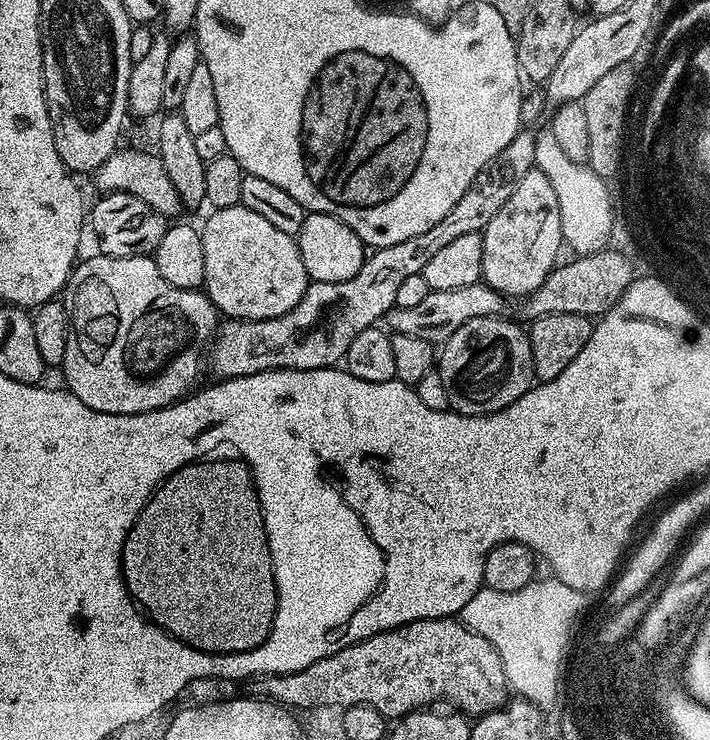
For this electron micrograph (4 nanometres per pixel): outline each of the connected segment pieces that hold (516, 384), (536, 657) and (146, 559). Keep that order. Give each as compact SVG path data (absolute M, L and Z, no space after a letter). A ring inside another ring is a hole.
M503 315L470 318L466 326L458 326L454 334L444 343L438 352L438 371L446 385L446 398L449 409L462 416L488 416L491 412L510 406L522 394L526 394L534 384L532 370L532 351L527 331L519 328L512 320L504 320Z
M537 578L517 592L503 592L493 588L481 587L480 591L466 602L462 613L462 623L474 634L489 640L498 654L509 661L516 660L514 668L514 692L517 697L534 702L538 707L549 704L555 692L557 660L564 657L567 650L567 636L572 633L572 625L581 619L585 593L566 586L566 582L555 578Z
M241 459L236 460L200 460L183 465L179 471L172 473L159 488L153 492L152 496L146 502L146 506L140 512L140 517L134 522L134 526L128 531L128 537L124 543L124 549L120 552L120 571L124 574L124 585L128 587L128 593L132 596L133 601L146 613L147 619L153 624L157 624L159 628L169 632L175 640L182 641L183 644L188 644L191 648L197 648L203 652L249 652L254 650L257 644L266 642L268 635L272 632L272 623L276 617L276 579L274 578L274 570L272 569L272 555L270 554L270 546L268 545L268 531L264 516L259 508L256 508L255 495L252 492L253 473L249 465L245 464Z

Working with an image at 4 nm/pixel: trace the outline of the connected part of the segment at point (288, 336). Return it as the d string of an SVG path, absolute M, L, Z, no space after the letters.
M535 131L519 132L510 146L506 146L506 150L497 154L496 159L476 175L466 194L458 200L458 206L454 206L442 222L430 226L426 234L417 234L415 238L406 238L406 242L398 242L398 246L375 249L354 278L346 278L346 282L311 281L306 294L302 294L302 302L278 318L225 319L219 325L210 352L210 372L212 368L216 375L213 377L225 381L279 368L314 370L339 365L348 355L350 342L354 342L362 330L379 325L391 308L396 307L398 290L405 278L410 278L410 274L423 273L426 262L430 262L442 246L454 242L454 238L462 238L462 234L483 233L490 218L494 218L494 214L502 210L506 198L514 194L514 186L518 186L526 170L535 168L536 138Z

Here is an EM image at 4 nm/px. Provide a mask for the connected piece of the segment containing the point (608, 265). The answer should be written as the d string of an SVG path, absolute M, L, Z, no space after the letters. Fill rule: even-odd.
M601 250L577 255L569 264L557 263L546 282L528 296L523 297L520 312L528 322L546 314L582 314L599 318L609 312L632 285L634 273L632 264L620 252Z

